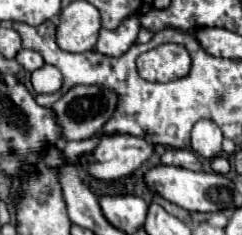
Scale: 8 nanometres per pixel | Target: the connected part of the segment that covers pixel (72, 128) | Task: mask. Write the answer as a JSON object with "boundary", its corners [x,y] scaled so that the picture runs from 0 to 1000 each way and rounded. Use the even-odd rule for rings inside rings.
{"boundary":[[[302,366],[227,443],[219,468],[260,536],[260,587],[343,596],[426,553],[492,443],[492,400],[426,366]]]}

